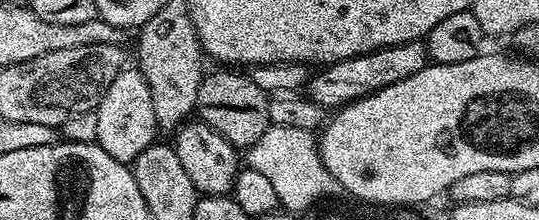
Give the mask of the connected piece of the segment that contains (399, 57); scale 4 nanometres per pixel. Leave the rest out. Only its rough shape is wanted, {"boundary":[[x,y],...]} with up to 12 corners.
{"boundary":[[423,41],[325,65],[306,97],[339,108],[429,62]]}

